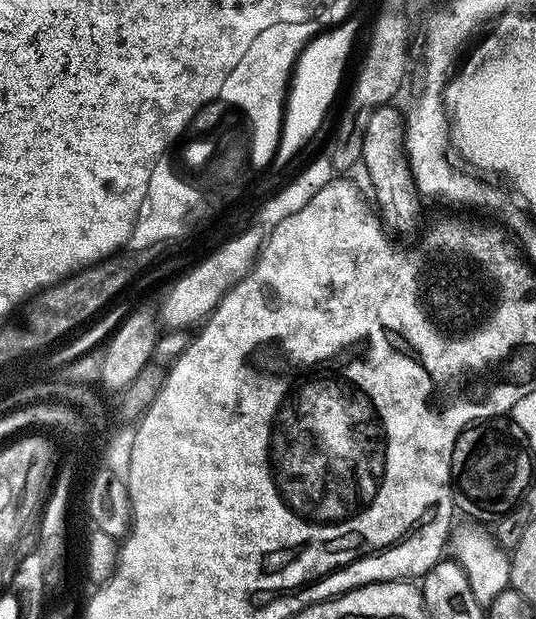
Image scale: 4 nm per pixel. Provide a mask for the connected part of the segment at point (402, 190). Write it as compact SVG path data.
M394 104L382 105L372 111L369 125L364 133L362 167L367 168L367 177L375 188L374 204L381 214L381 220L388 230L407 230L412 222L421 217L419 198L421 192L415 184L412 166L408 161L408 150L404 114L394 109Z

